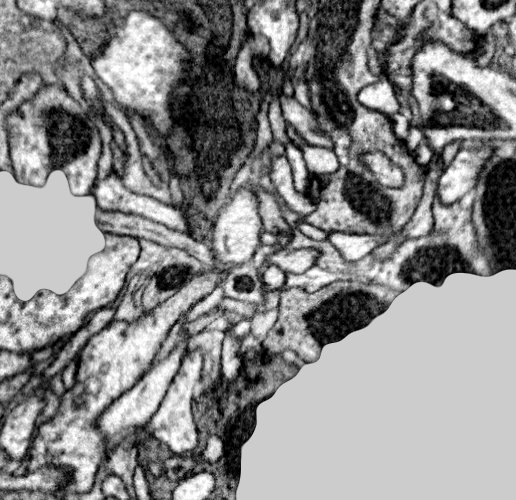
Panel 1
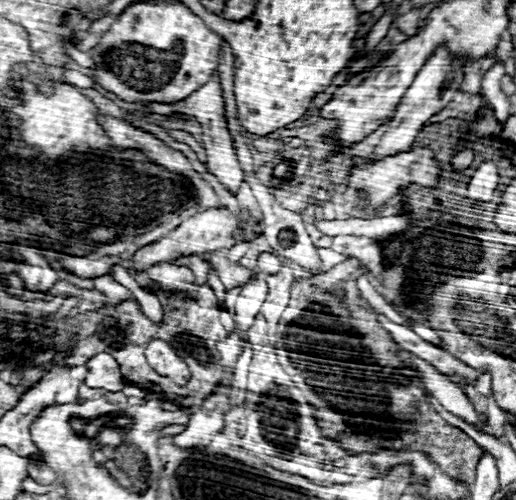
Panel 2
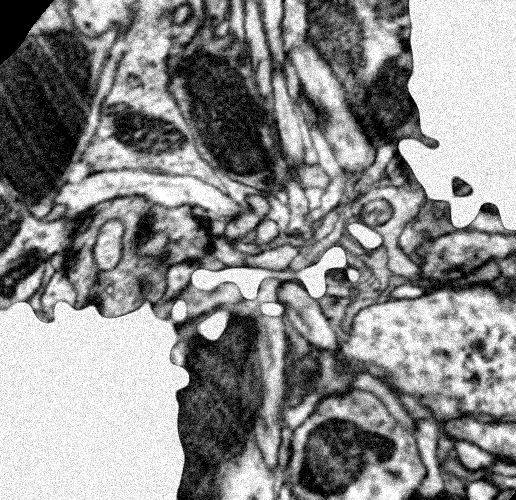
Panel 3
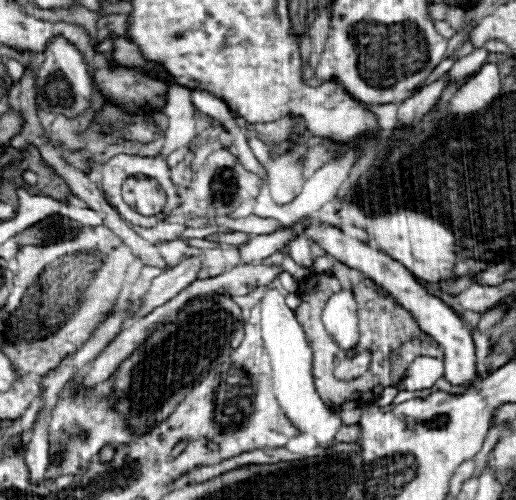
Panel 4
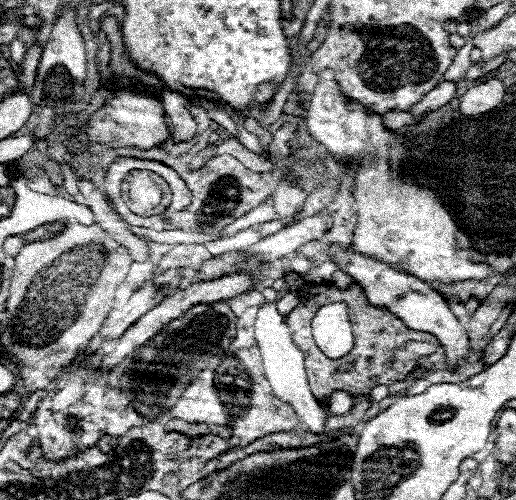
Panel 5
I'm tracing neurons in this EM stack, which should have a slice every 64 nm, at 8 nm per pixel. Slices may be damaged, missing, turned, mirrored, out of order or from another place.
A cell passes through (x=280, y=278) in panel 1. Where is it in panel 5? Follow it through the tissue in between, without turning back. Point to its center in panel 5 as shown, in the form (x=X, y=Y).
(x=284, y=244)

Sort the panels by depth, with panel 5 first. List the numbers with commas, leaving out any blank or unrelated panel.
5, 4, 3, 2, 1

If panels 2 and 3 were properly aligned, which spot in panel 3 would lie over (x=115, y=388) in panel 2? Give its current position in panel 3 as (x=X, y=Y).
(x=53, y=277)

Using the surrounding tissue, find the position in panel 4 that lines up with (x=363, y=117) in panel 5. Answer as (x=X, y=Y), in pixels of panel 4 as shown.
(x=364, y=115)

